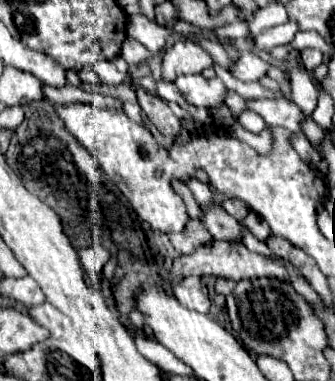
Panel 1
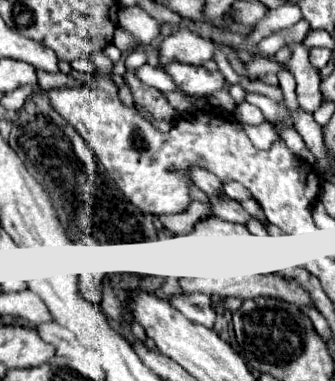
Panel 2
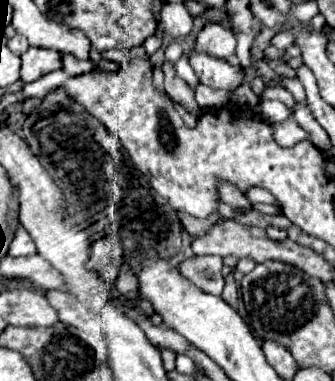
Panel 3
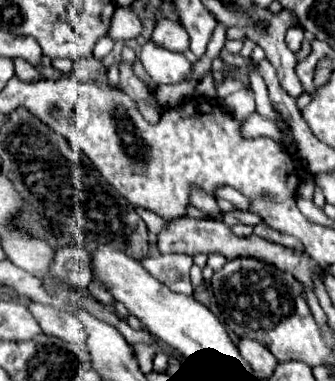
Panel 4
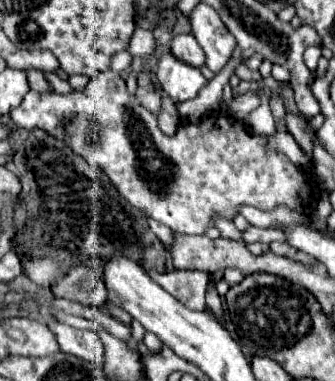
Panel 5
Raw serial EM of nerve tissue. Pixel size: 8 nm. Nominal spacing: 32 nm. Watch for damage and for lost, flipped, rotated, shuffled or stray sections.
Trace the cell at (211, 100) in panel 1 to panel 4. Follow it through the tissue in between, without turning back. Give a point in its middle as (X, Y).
(166, 68)

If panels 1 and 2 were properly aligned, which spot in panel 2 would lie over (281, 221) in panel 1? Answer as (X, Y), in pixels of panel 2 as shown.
(278, 211)

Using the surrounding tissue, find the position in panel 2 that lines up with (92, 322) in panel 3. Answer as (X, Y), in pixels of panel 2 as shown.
(90, 354)

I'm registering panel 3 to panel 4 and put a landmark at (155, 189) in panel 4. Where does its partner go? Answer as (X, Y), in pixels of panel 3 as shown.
(190, 189)

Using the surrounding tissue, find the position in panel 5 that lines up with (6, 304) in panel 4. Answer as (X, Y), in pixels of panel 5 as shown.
(21, 319)

